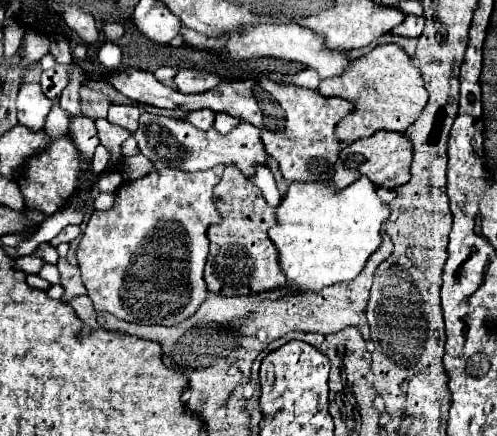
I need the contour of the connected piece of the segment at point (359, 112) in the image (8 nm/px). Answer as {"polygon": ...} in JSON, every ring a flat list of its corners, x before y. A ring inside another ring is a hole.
{"polygon":[[396,44,378,46,366,56,356,58,340,76,322,80,318,92,322,96,338,96,350,100,356,106,336,126,336,138,340,142,372,136,376,130,404,132,418,120,420,112,428,104,428,92,422,86,422,76,416,64]]}

